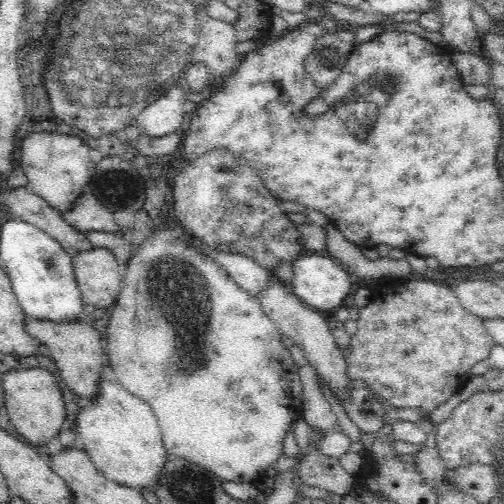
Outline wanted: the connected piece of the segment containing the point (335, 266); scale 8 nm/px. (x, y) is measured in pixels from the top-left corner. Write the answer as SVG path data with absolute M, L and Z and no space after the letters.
M306 253L292 265L295 278L288 285L294 295L307 307L317 311L332 314L342 306L342 302L350 294L352 285L356 285L353 275L344 268L340 268L337 260L330 260L324 253Z

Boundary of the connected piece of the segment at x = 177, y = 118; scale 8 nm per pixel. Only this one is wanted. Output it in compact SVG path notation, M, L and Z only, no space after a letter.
M179 85L169 89L152 104L149 104L136 118L141 132L151 137L160 137L185 127L187 115L183 105L186 101Z

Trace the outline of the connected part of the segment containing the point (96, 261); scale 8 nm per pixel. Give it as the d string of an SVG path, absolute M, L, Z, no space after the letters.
M92 247L76 254L73 262L76 283L86 306L90 309L114 306L123 288L114 254L106 248Z

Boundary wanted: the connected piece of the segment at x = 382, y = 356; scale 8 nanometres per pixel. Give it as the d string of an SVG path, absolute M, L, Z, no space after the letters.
M391 278L387 281L380 282L371 291L370 301L367 306L360 308L360 318L357 319L357 331L351 336L348 348L342 348L342 354L346 361L348 369L348 379L350 381L362 379L379 398L387 400L396 408L420 408L424 413L429 414L440 404L444 404L461 386L462 381L467 376L477 362L484 360L495 345L493 338L488 334L486 327L483 325L483 319L474 314L468 313L458 301L454 288L446 285L435 284L434 281L426 278L424 280L407 280L403 282L399 278Z

